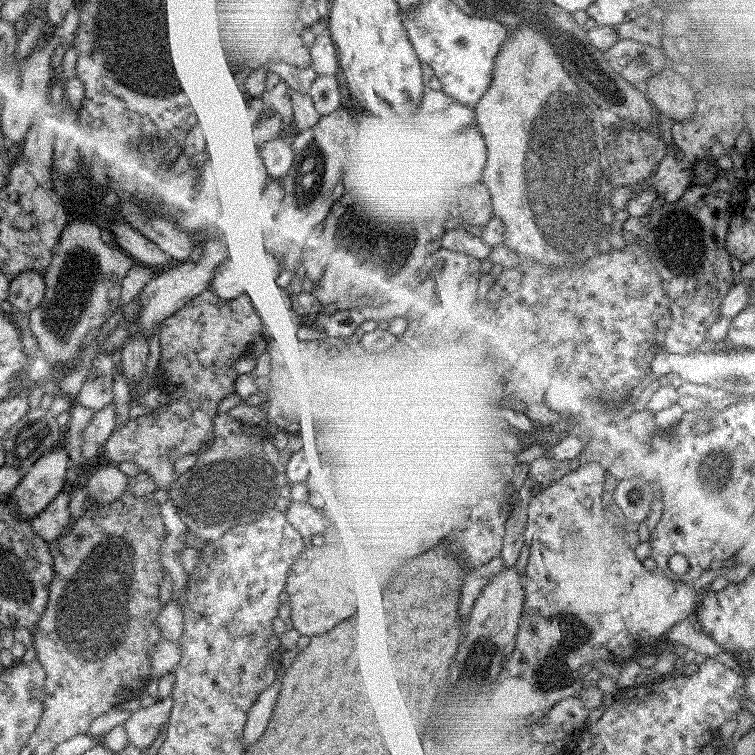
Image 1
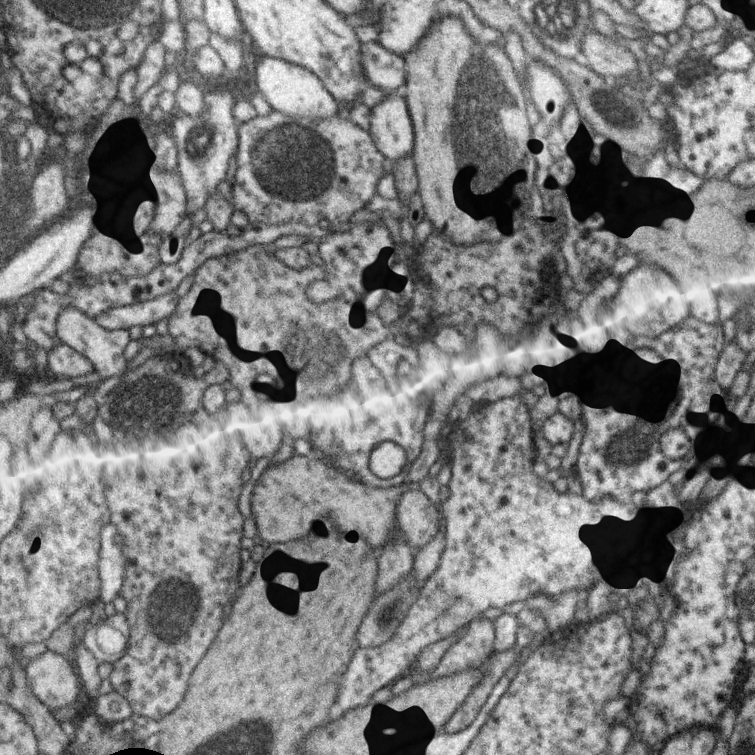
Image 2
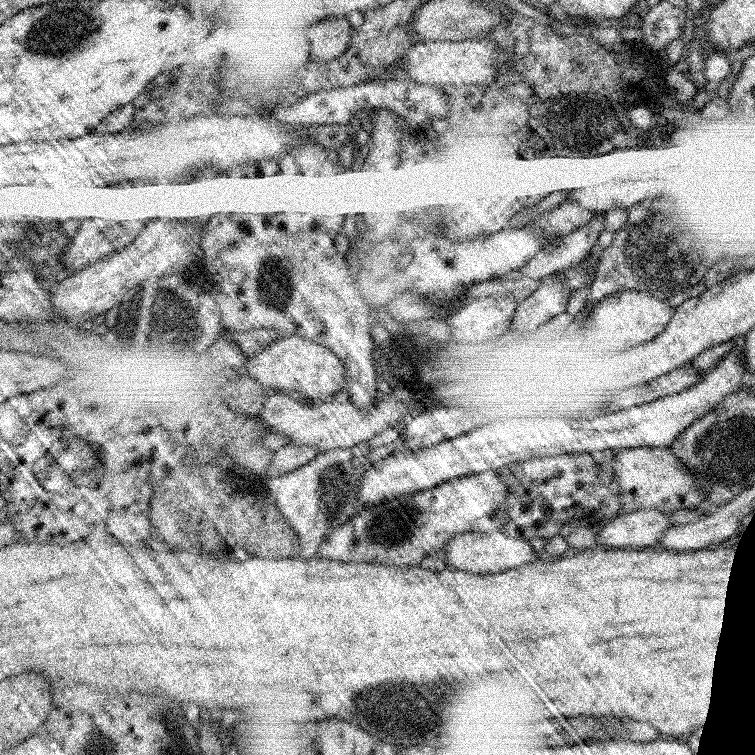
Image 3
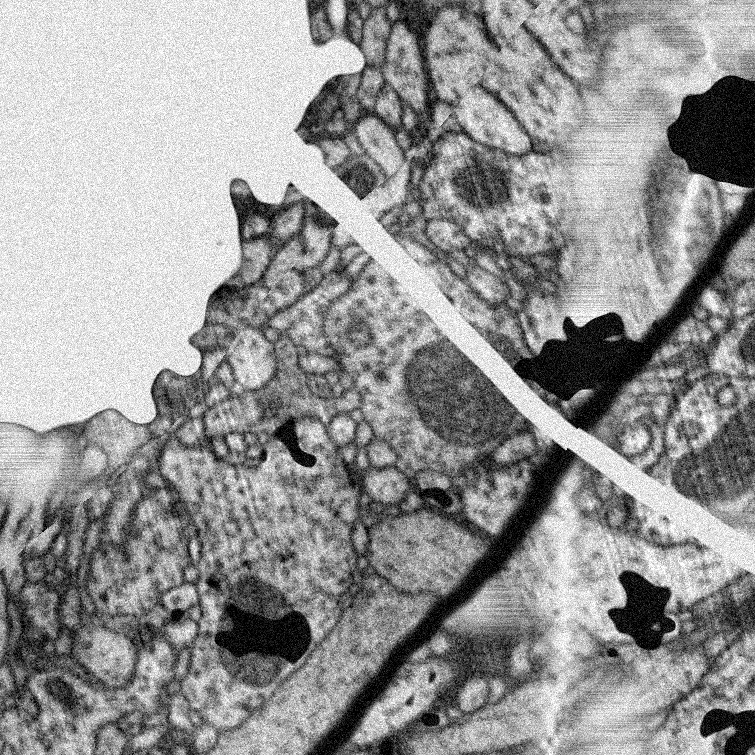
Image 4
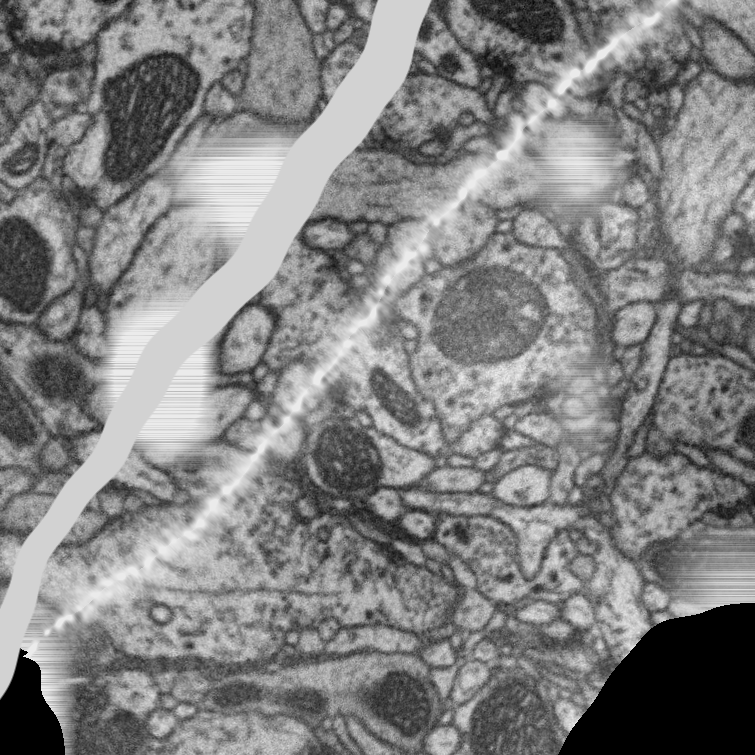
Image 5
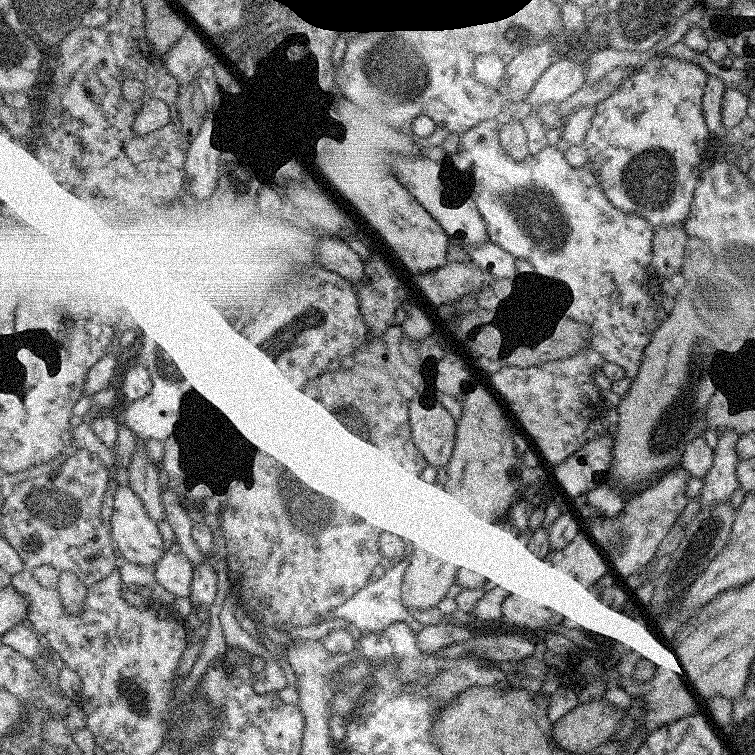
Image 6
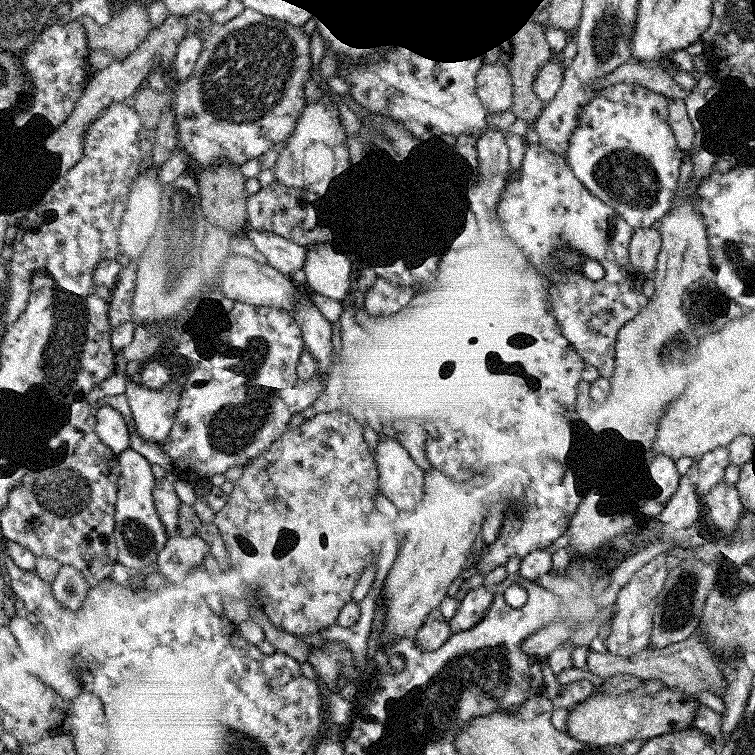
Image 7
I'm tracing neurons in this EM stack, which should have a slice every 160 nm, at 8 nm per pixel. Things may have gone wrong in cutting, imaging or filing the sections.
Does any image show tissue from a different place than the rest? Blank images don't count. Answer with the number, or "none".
3

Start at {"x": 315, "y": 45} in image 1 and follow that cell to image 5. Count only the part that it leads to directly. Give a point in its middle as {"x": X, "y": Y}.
{"x": 219, "y": 407}

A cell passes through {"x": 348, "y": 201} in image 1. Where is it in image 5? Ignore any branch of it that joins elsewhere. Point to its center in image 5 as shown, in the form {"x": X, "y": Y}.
{"x": 316, "y": 312}

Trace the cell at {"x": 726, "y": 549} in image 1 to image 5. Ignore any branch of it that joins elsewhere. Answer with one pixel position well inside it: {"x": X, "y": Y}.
{"x": 517, "y": 18}

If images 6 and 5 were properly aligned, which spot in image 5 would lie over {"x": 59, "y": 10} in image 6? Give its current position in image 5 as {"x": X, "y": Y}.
{"x": 69, "y": 631}

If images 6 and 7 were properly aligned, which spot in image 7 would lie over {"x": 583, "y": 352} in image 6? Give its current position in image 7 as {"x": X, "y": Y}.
{"x": 560, "y": 346}

